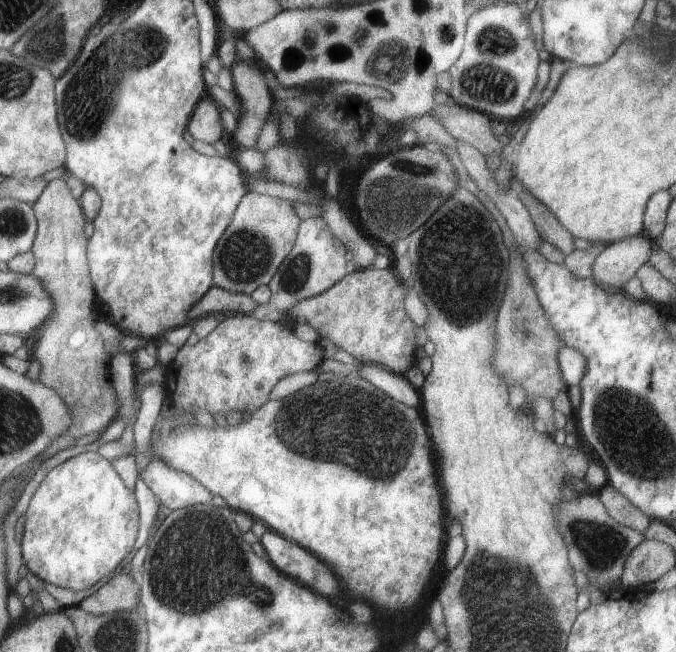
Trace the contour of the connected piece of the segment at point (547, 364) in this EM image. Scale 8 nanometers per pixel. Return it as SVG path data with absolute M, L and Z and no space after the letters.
M518 249L512 250L509 252L509 258L508 286L496 319L496 350L492 356L492 368L508 387L520 384L524 388L525 407L531 410L534 398L544 396L552 401L562 390L568 390L558 364L558 352L565 344L564 340L560 340L558 332L552 328L546 312L538 302L534 284L526 272L522 252Z

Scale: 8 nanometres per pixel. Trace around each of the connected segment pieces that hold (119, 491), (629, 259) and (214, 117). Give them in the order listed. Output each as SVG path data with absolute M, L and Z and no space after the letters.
M86 451L52 468L38 486L25 515L21 549L26 566L45 583L77 591L92 588L122 564L134 550L140 524L136 494L126 488L117 468L96 451Z
M644 234L622 238L610 243L592 266L592 279L600 287L612 286L622 289L624 284L636 276L638 268L648 259L655 243Z
M200 99L186 126L194 140L214 144L222 138L224 127L221 122L221 110L218 107L212 99Z

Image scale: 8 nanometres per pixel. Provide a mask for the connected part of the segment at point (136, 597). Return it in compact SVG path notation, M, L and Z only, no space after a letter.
M116 574L78 606L93 615L134 612L141 608L141 586L130 574Z

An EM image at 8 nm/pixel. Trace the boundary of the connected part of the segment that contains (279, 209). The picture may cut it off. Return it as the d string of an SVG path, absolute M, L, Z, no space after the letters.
M248 191L240 200L230 226L214 248L214 286L226 292L250 295L259 286L268 285L282 261L290 254L300 223L292 200Z

